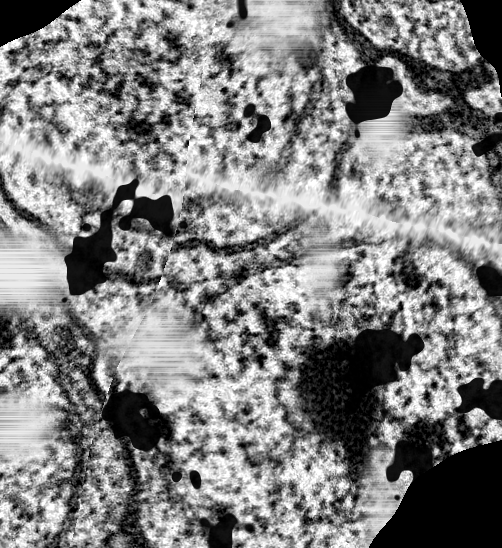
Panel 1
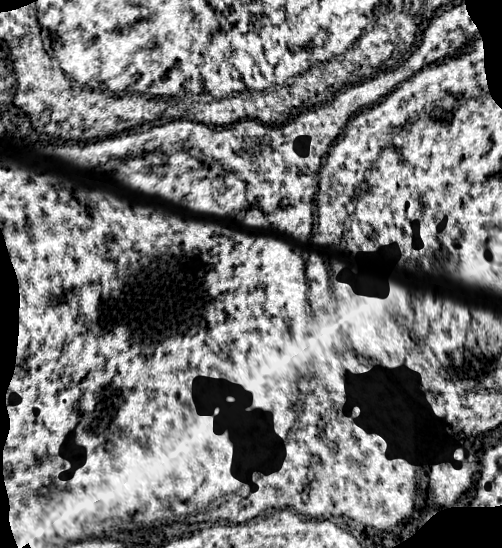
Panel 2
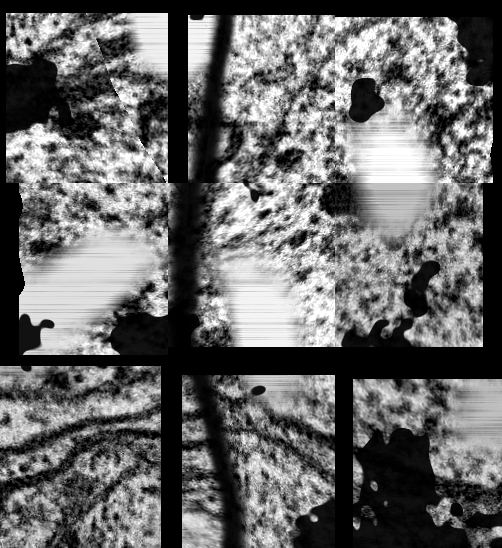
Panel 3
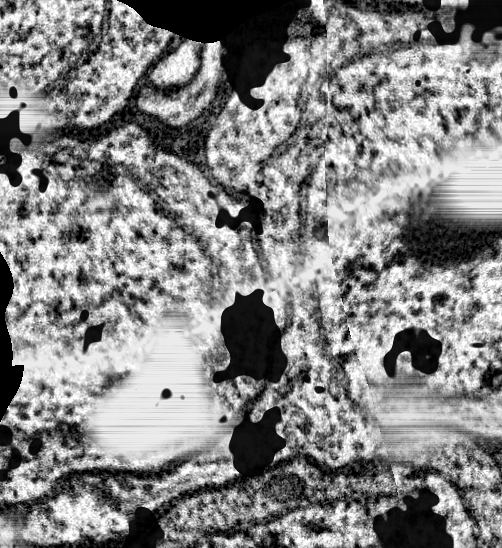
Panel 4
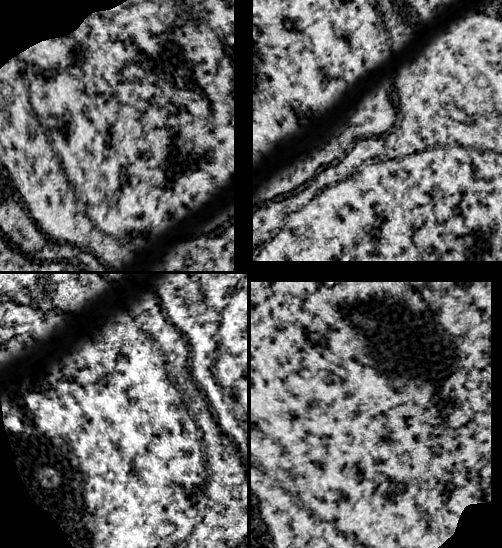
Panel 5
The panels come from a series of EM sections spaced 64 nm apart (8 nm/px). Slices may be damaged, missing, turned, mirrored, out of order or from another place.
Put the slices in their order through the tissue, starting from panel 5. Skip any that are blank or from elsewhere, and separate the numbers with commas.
5, 3, 2, 1, 4

